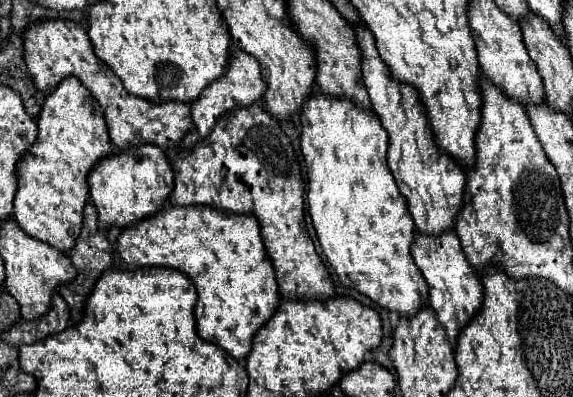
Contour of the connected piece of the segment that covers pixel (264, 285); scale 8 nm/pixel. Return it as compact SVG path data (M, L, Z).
M165 206L161 212L125 228L117 240L119 254L133 266L165 266L187 274L197 286L197 334L221 346L235 360L251 352L253 336L279 306L279 288L267 258L259 222L251 214L233 214L209 206Z

